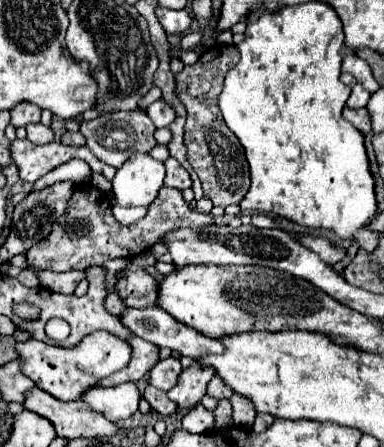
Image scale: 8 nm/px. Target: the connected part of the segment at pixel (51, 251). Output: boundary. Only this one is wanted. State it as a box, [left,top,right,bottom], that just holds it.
[26,184,208,272]

